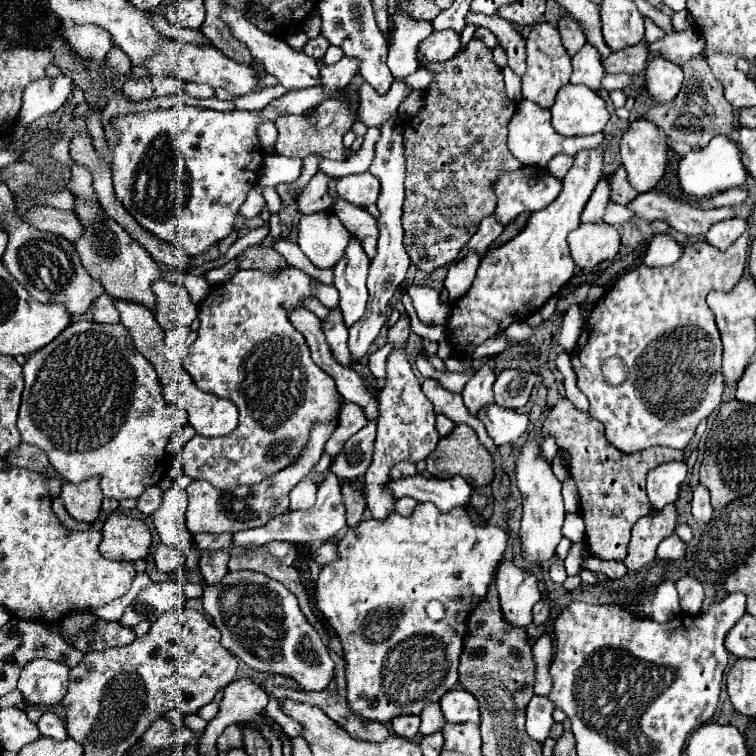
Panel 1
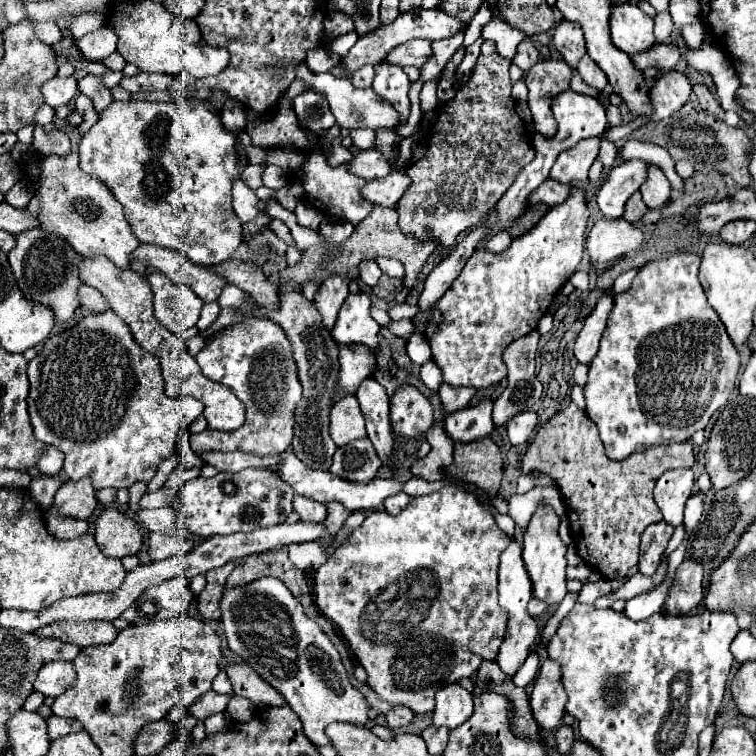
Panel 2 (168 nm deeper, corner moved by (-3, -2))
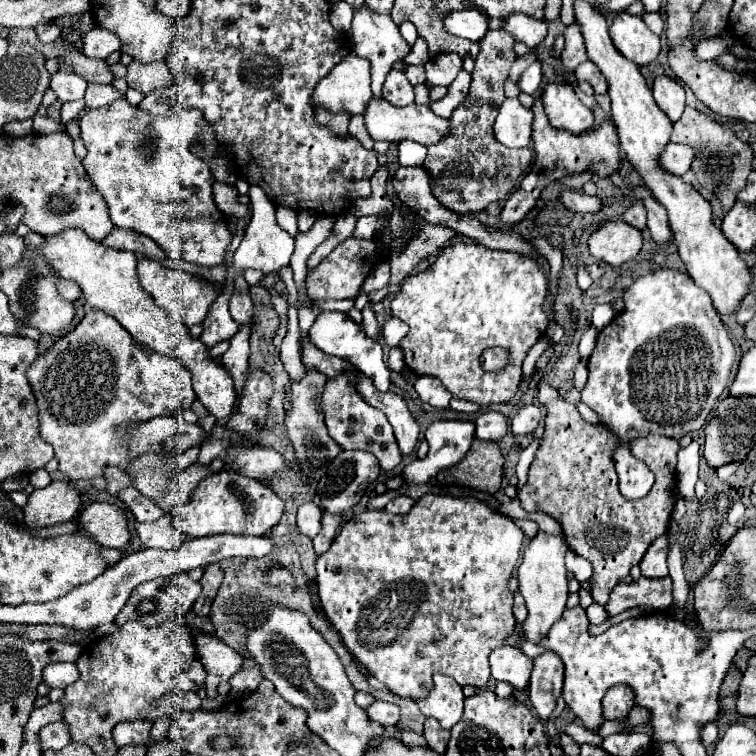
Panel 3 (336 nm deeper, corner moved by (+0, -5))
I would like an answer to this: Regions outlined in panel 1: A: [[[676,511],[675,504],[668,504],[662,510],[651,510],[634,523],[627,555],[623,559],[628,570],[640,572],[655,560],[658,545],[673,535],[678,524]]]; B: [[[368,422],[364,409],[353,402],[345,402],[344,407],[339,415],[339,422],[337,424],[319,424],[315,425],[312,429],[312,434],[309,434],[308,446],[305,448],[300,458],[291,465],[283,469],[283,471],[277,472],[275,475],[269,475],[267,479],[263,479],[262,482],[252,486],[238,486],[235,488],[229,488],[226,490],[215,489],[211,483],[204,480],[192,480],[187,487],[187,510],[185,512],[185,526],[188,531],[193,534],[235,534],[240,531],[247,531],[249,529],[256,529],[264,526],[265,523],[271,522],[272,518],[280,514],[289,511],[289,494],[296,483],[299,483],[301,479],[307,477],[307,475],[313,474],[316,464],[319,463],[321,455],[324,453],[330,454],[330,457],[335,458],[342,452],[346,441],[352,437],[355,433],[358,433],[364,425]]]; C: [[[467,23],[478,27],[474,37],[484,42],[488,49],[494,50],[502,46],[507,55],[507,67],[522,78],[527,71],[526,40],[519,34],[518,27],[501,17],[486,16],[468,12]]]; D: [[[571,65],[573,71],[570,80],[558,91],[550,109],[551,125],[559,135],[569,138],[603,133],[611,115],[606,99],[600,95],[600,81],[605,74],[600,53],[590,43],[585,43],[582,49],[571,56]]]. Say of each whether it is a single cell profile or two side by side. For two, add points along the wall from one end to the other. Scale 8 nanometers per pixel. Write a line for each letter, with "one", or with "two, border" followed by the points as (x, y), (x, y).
A: one
B: two, border (337, 424), (325, 442), (325, 452)
C: two, border (478, 28), (480, 26), (487, 28), (501, 45)
D: two, border (568, 82), (583, 84), (599, 92)

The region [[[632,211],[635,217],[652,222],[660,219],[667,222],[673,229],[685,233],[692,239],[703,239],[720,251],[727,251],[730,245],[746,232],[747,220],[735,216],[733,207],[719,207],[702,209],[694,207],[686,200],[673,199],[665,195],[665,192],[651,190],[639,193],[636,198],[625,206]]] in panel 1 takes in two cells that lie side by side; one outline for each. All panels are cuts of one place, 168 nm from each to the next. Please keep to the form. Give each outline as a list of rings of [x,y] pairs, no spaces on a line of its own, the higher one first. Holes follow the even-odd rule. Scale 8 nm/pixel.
[[[656,190],[639,193],[625,207],[635,217],[645,221],[660,219],[667,222],[676,231],[689,236],[690,240],[703,239],[714,223],[735,217],[733,207],[702,209],[694,207],[684,199],[673,199],[666,196],[665,192]]]
[[[735,216],[732,219],[727,219],[727,221],[714,223],[704,234],[703,240],[720,249],[720,251],[727,251],[728,247],[746,232],[746,228],[747,220]]]

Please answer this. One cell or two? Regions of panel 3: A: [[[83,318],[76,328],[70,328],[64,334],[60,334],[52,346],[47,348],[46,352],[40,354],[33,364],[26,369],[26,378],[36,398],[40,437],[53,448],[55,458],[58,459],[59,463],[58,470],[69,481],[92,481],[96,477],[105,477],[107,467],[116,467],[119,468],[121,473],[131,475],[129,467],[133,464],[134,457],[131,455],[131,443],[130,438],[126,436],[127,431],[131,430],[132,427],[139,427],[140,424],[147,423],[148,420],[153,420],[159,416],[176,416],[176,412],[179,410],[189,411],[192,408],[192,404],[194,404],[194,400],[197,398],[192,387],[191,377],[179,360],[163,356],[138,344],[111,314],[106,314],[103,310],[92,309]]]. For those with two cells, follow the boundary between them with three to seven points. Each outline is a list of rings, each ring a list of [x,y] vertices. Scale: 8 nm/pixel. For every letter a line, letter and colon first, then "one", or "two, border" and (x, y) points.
A: one

